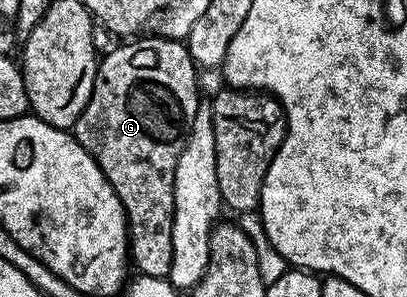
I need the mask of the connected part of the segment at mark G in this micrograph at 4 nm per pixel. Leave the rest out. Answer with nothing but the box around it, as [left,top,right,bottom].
[73,34,199,280]

